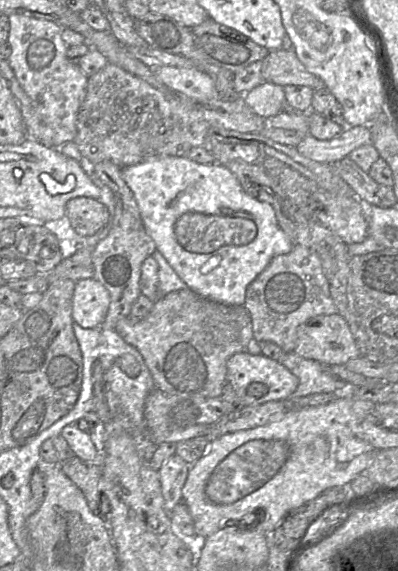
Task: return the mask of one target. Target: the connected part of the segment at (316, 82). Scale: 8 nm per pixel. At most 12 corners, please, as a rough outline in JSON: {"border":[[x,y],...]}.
{"border":[[272,50],[262,60],[263,82],[326,88],[294,50]]}

